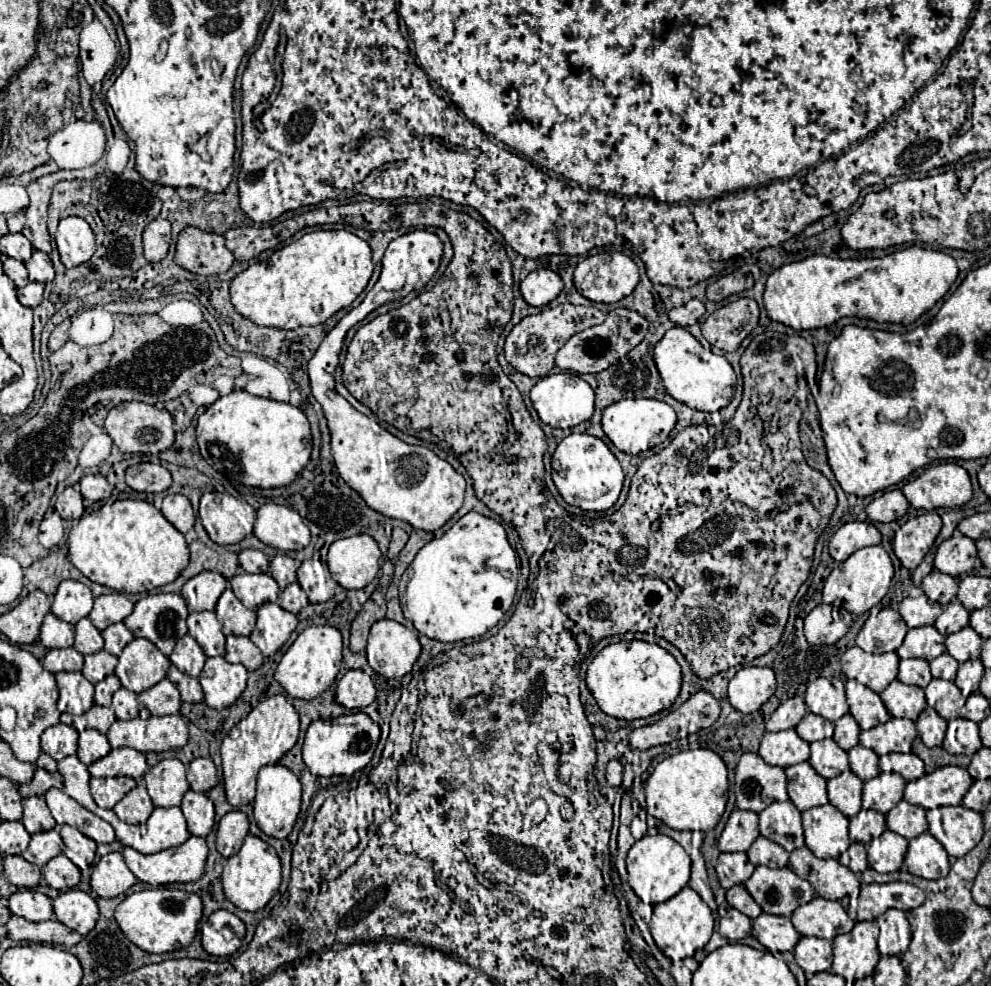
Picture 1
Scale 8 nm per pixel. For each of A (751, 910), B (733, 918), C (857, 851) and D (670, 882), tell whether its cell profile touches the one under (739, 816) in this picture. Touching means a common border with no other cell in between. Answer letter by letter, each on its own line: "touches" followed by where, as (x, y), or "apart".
A: apart
B: apart
C: apart
D: apart

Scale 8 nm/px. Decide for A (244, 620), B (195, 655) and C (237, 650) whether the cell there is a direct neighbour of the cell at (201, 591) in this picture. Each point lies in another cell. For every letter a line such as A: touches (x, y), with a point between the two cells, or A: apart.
A: touches (218, 597)
B: apart
C: apart

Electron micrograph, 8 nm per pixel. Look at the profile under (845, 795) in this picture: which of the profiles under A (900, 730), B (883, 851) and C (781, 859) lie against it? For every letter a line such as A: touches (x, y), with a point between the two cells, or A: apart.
A: apart
B: apart
C: apart

